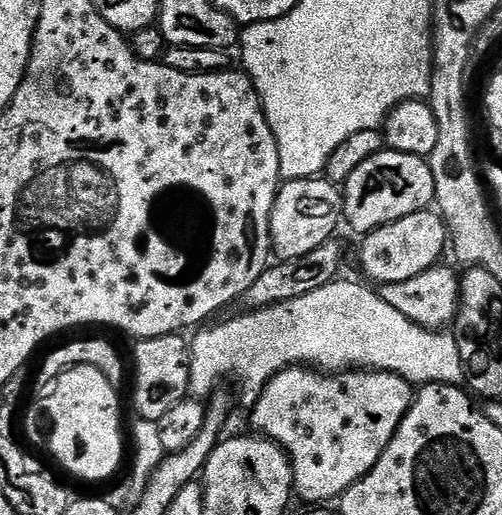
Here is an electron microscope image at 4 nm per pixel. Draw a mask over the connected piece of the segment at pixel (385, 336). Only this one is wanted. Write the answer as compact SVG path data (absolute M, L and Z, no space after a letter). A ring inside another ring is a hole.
M335 279L331 285L320 287L308 295L300 295L300 299L269 305L267 309L246 311L243 317L199 328L190 341L190 393L199 399L209 398L223 384L221 381L225 377L234 377L235 383L242 388L243 403L246 407L252 407L261 399L272 378L293 365L313 367L319 371L395 373L418 387L466 385L464 363L460 363L460 347L456 347L453 332L424 329L412 323L412 319L400 315L396 307L388 307L388 303L384 303L382 296L369 284L357 285L354 281L342 280Z

